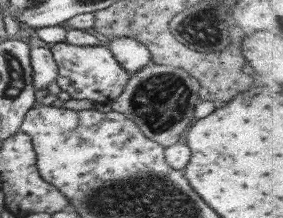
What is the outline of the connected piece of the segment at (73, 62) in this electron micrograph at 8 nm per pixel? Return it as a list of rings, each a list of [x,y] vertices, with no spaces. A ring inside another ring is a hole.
[[[66,42],[50,45],[52,58],[57,66],[55,83],[70,98],[88,100],[93,104],[109,104],[122,92],[129,74],[114,60],[106,46],[76,46]]]

